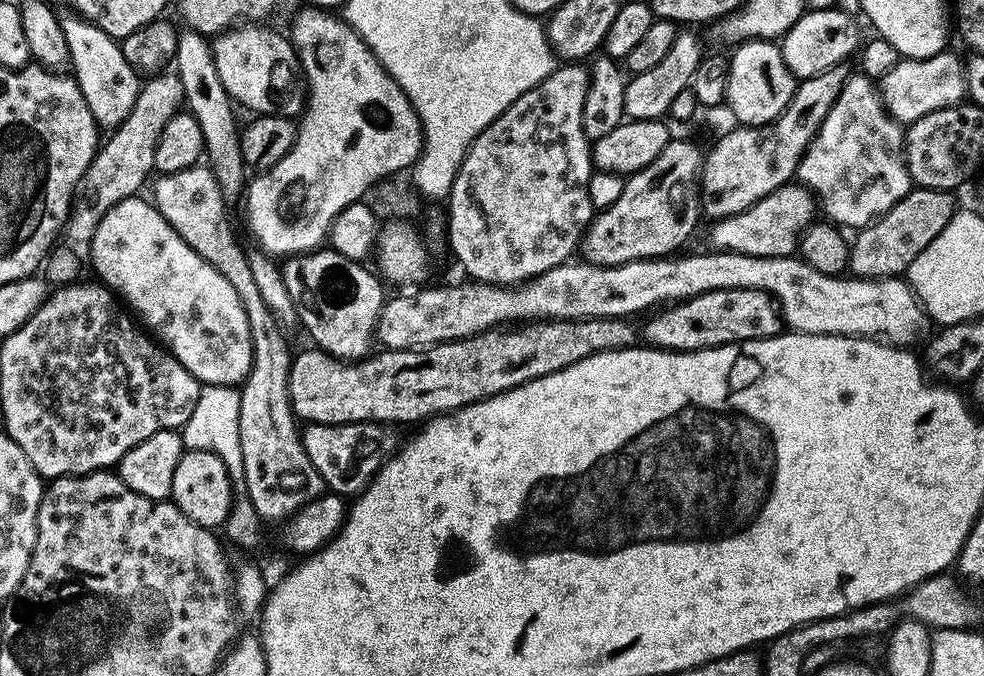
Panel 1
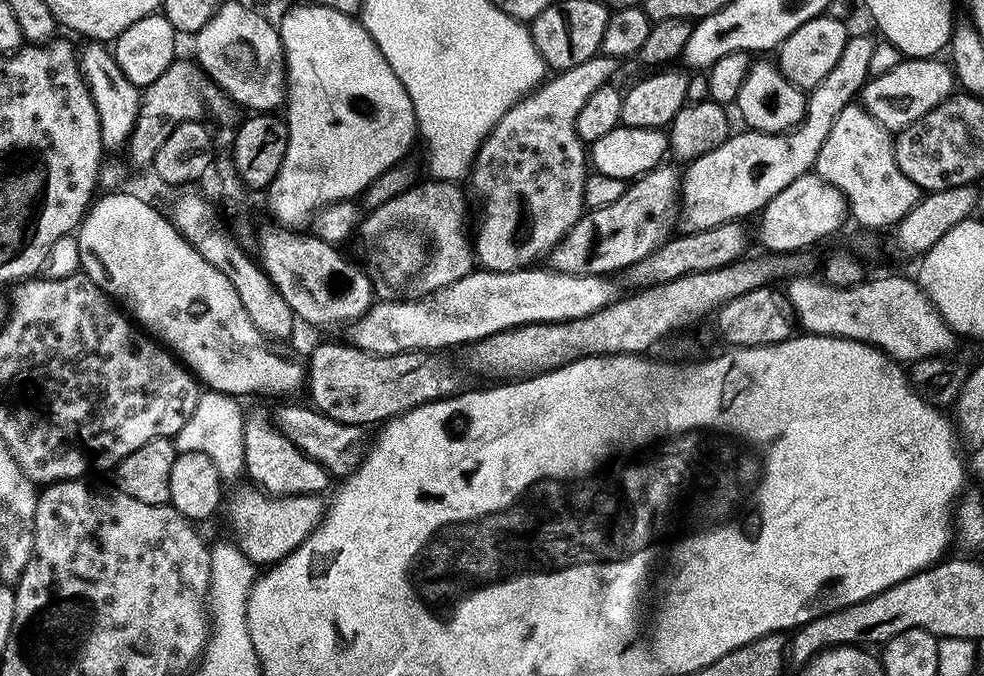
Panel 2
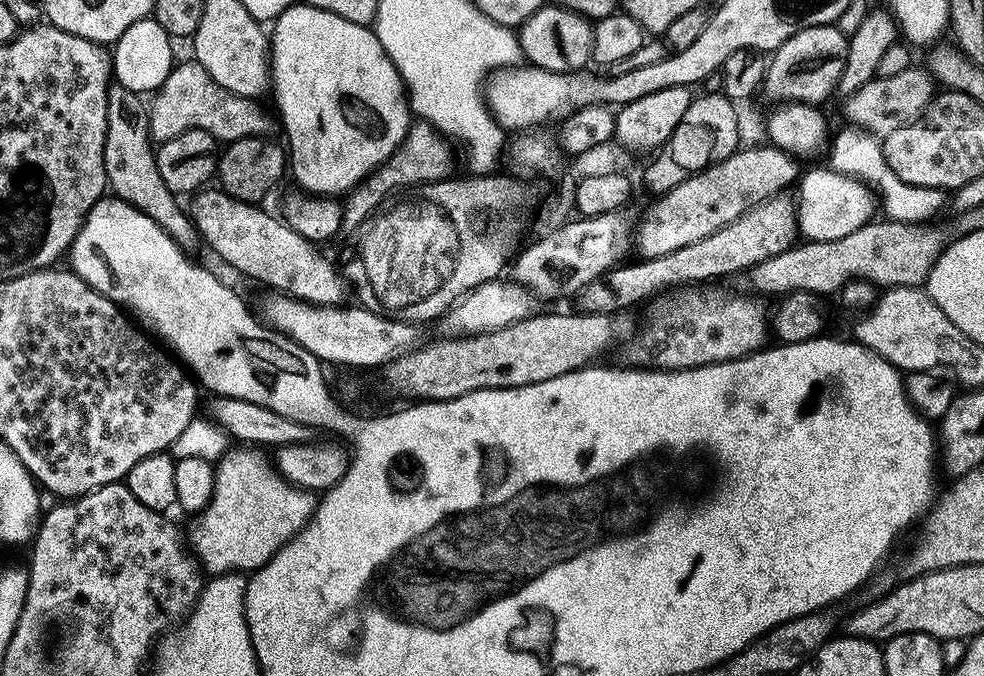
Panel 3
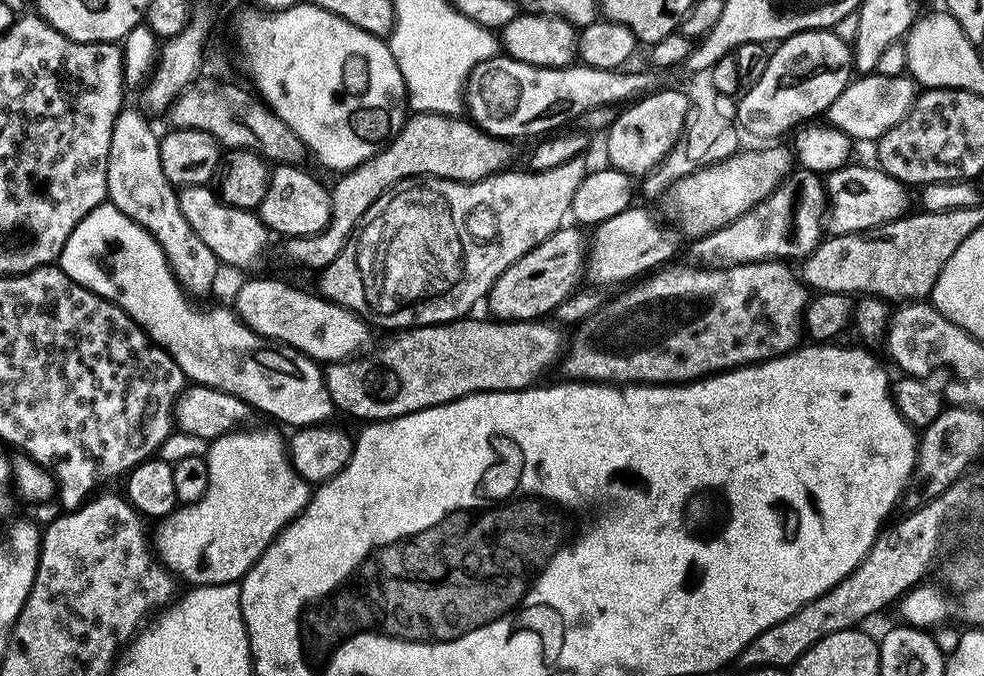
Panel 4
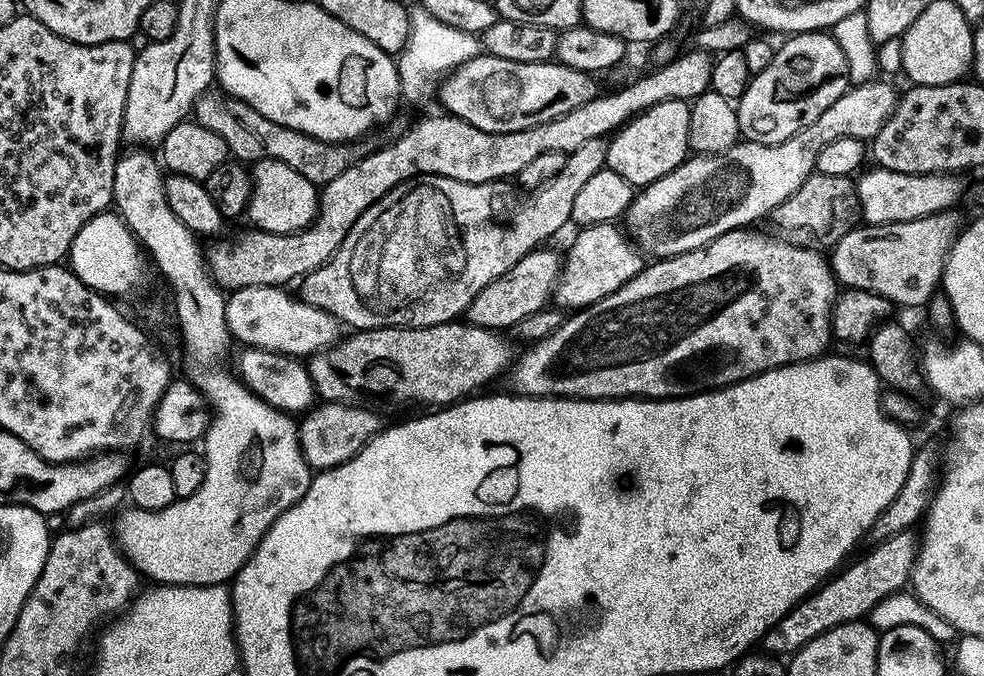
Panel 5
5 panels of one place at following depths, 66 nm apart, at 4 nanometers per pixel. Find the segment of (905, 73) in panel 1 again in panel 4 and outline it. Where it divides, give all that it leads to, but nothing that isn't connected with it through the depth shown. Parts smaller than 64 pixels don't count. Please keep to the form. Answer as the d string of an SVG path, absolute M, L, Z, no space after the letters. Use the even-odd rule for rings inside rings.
M860 74L849 80L846 90L842 90L842 94L838 94L834 102L830 102L826 120L833 128L842 130L847 136L851 136L853 141L875 142L882 134L886 134L886 130L890 130L890 126L898 126L898 122L906 118L917 95L918 85L907 74L902 76Z

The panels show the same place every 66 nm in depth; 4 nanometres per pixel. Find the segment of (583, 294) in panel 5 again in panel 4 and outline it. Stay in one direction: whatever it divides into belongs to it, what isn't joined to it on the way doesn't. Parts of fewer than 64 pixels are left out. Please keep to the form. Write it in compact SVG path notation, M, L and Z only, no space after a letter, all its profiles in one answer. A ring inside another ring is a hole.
M633 206L595 225L593 232L596 233L590 236L590 247L586 252L587 279L596 286L620 284L623 280L632 282L667 265L676 252L677 233L665 224L659 224L646 209Z

